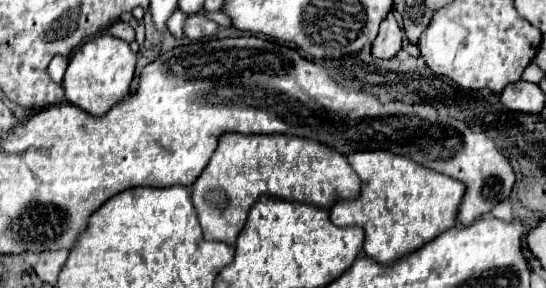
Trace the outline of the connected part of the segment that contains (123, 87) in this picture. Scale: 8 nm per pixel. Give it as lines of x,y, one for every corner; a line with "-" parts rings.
96,35
72,55
72,61
66,67
62,79
66,101
88,111
90,115
106,115
116,103
120,103
128,95
134,67
136,55
126,41
112,35

